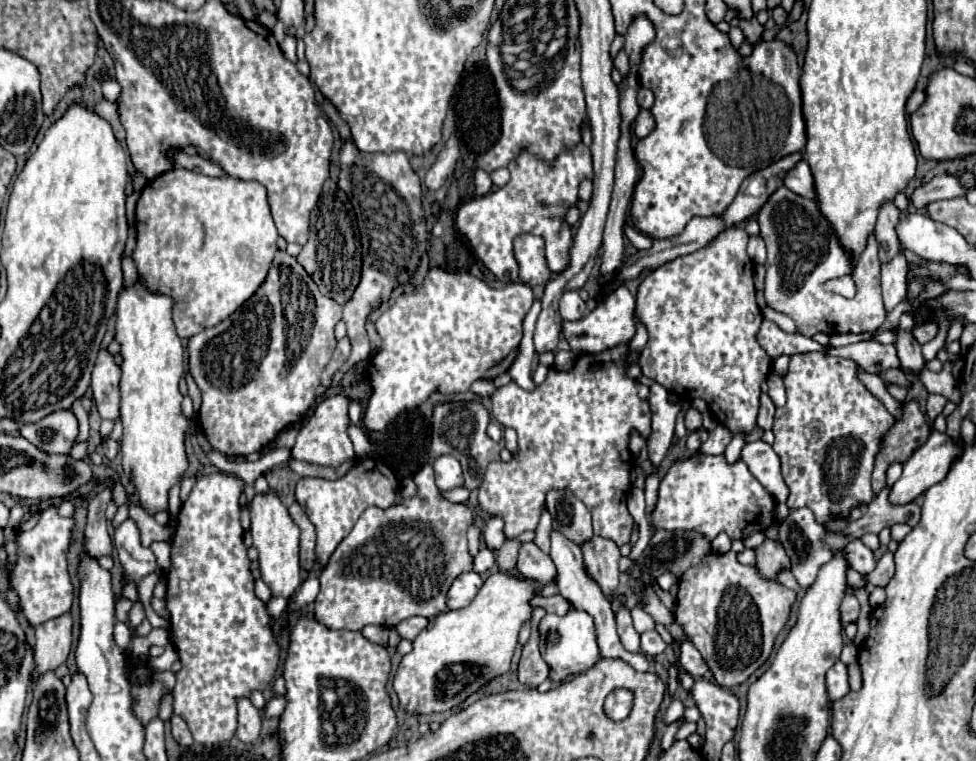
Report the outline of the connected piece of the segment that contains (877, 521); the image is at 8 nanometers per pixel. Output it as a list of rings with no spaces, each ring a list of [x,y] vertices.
[[[886,487],[880,491],[880,495],[864,507],[864,515],[858,521],[848,523],[840,531],[826,531],[824,543],[828,549],[838,551],[848,541],[860,539],[866,533],[880,533],[884,527],[892,527],[896,523],[908,523],[910,527],[918,525],[920,517],[920,507],[916,503],[906,503],[906,505],[892,505],[886,497]]]

